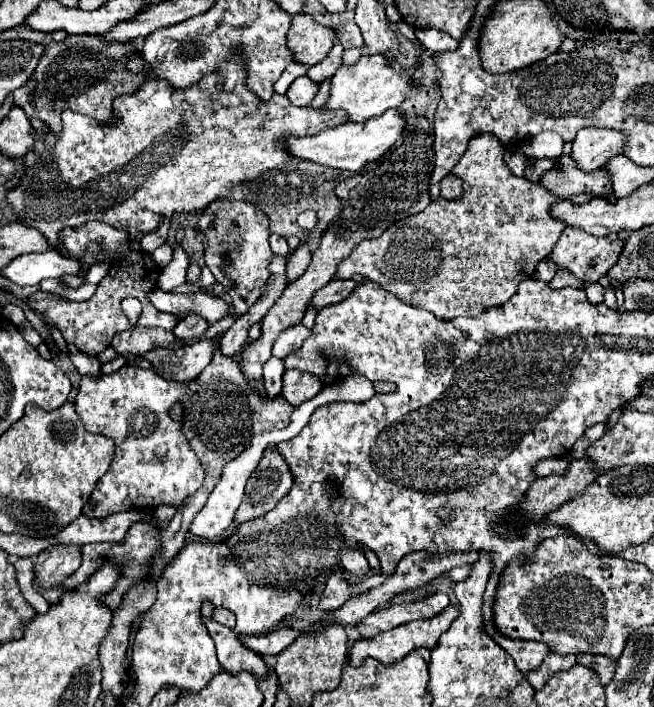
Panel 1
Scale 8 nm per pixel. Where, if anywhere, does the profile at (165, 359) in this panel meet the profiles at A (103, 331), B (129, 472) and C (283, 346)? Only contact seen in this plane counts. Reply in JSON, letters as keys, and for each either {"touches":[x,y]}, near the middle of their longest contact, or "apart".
{"A":"apart","B":{"touches":[167,378]},"C":"apart"}

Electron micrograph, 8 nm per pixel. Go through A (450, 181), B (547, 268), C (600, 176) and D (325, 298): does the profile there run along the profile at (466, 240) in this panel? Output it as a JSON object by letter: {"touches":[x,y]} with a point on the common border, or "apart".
{"A":{"touches":[461,188]},"B":{"touches":[538,263]},"C":{"touches":[545,189]},"D":{"touches":[343,278]}}

